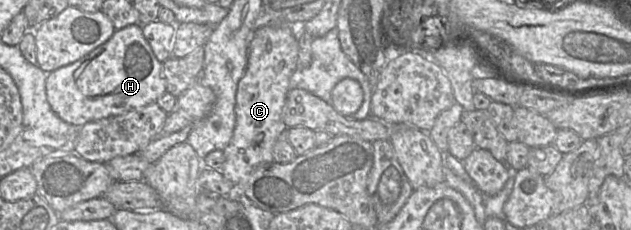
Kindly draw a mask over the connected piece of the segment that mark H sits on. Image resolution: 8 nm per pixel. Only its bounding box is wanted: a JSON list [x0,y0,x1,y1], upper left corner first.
[46,23,166,127]

